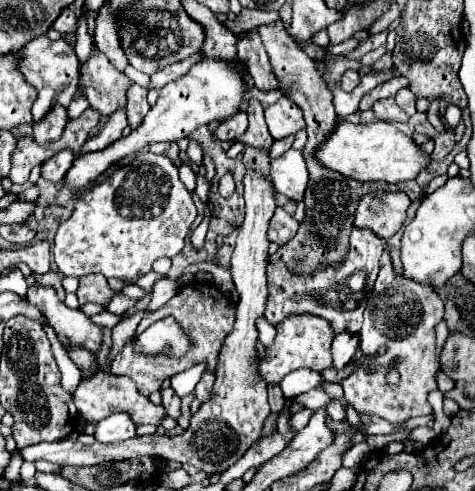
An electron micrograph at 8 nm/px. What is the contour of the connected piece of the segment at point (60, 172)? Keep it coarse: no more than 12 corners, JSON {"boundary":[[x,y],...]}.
{"boundary":[[71,149],[43,163],[41,177],[59,183],[73,165]]}

